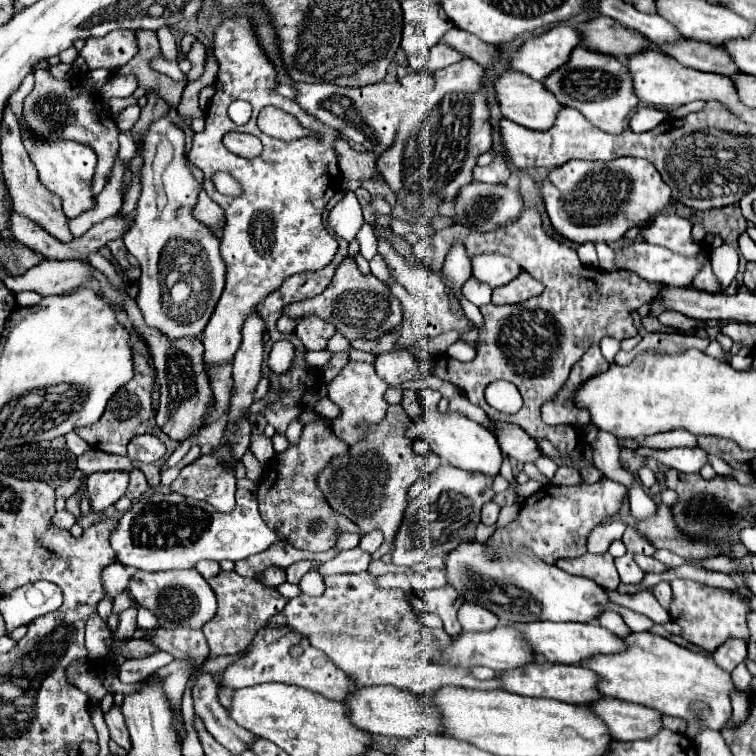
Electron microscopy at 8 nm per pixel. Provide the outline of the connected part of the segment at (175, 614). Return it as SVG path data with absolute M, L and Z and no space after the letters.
M138 570L130 580L130 592L142 608L148 608L160 622L160 628L194 628L200 630L216 612L216 596L210 584L192 570L170 572L142 572Z

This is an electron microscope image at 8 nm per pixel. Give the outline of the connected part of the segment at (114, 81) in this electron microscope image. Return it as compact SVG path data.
M110 76L108 82L102 86L100 94L104 98L126 98L132 96L134 90L138 88L136 76Z

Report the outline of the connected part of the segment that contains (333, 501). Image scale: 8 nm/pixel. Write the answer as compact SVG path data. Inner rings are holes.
M390 406L386 420L378 428L366 428L366 436L358 444L350 446L344 456L336 456L320 474L318 488L322 490L330 508L344 514L364 532L382 530L384 540L392 546L394 536L402 524L406 510L408 488L422 476L435 472L440 459L433 452L418 456L412 450L412 442L404 436L412 420L406 416L402 406Z

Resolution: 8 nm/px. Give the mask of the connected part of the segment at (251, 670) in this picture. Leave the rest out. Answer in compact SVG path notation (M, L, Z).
M262 628L246 650L248 654L244 658L230 664L222 674L216 676L218 682L230 688L246 688L262 682L282 682L314 690L338 702L348 700L348 696L358 690L354 680L346 680L346 674L336 668L336 664L324 652L316 650L304 636L298 636L298 632L290 632L288 628Z

